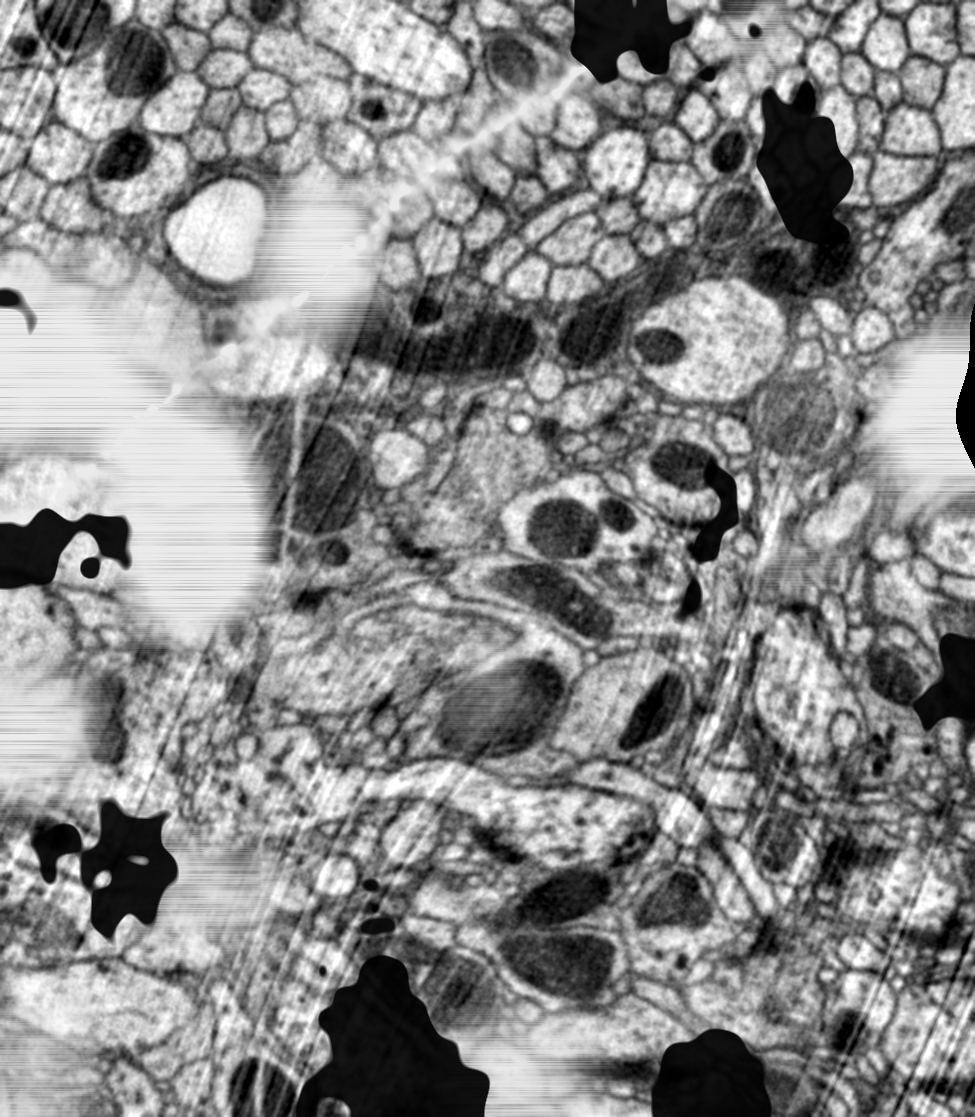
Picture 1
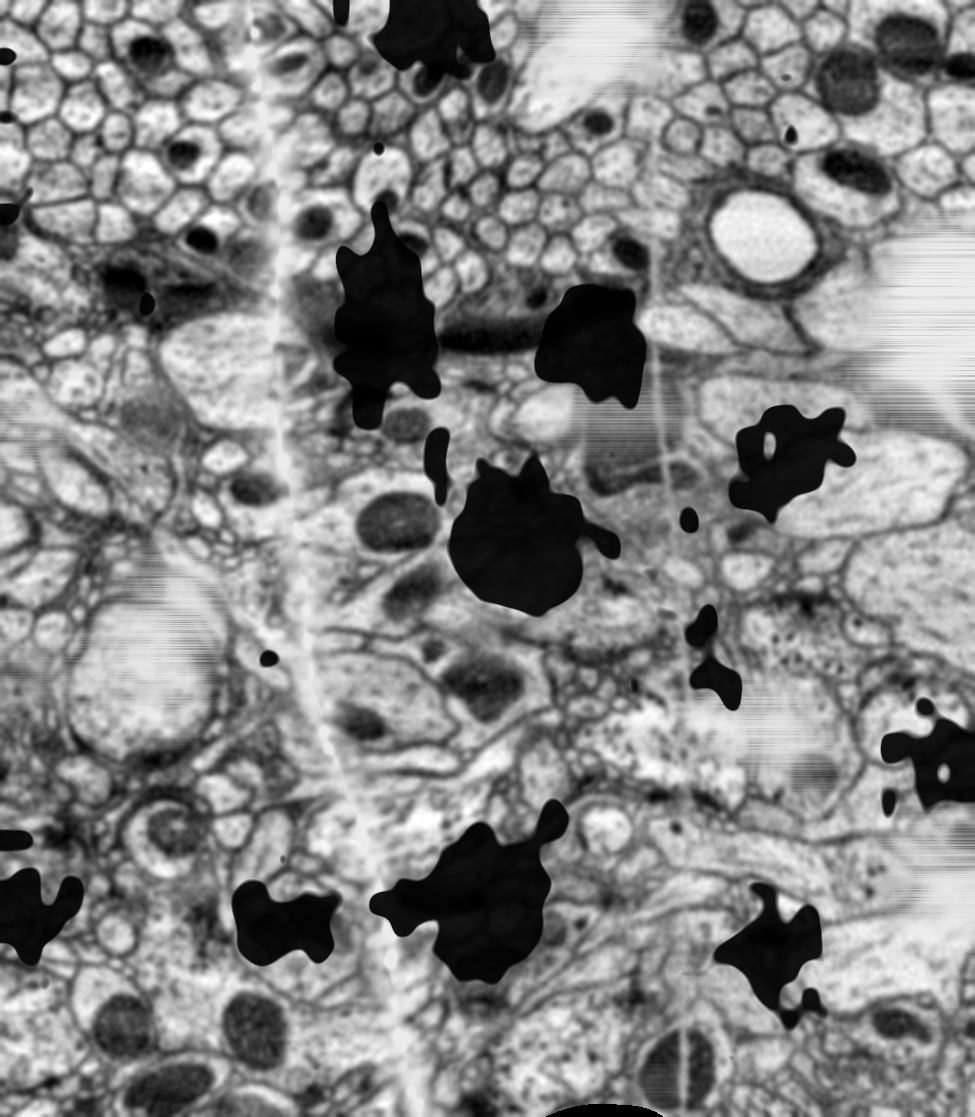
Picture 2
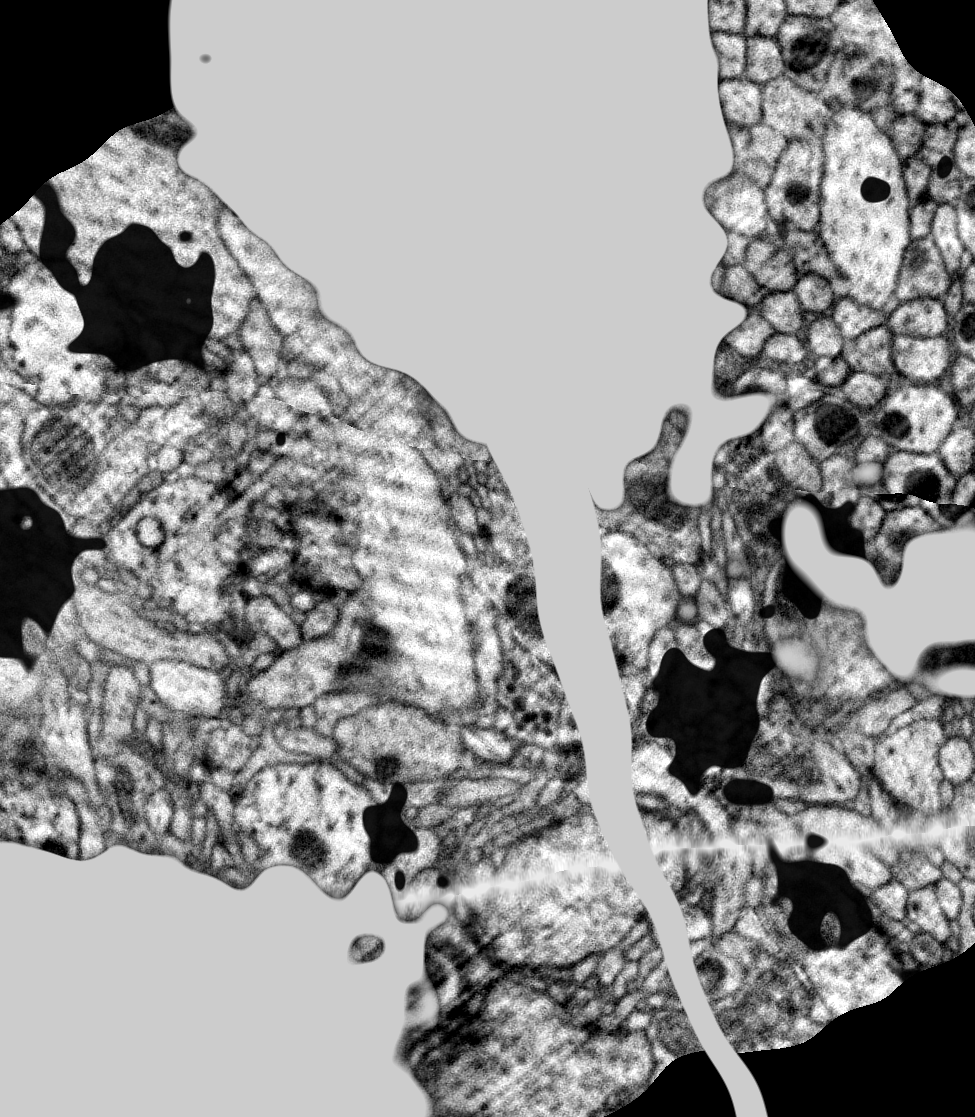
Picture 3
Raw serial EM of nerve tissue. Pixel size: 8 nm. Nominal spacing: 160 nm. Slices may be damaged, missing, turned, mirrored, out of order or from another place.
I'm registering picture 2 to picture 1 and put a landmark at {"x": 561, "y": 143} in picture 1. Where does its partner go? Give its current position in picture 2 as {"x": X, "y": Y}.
{"x": 436, "y": 149}

